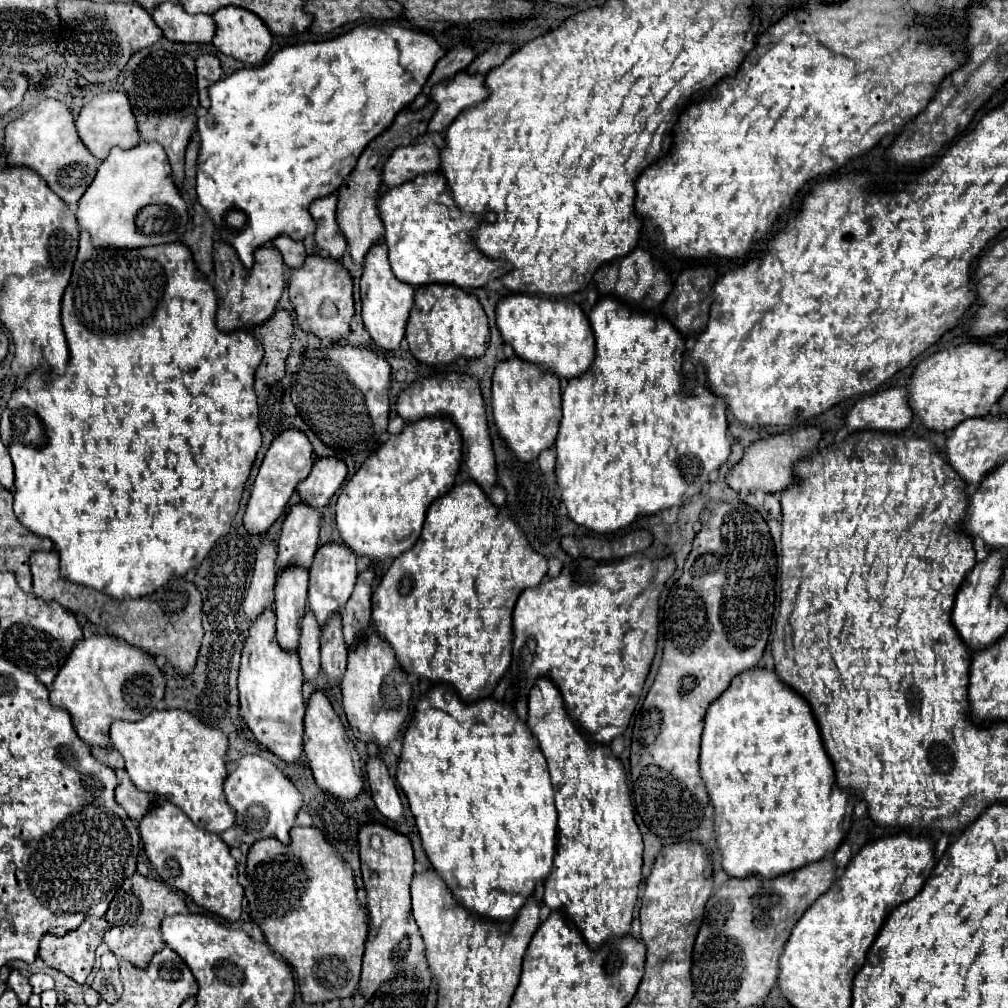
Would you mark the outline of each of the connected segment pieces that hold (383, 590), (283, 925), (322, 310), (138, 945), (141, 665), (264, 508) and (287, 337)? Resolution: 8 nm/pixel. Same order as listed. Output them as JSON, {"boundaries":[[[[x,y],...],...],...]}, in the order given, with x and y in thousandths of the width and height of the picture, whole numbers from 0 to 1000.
{"boundaries":[[[[458,478],[456,482],[450,482],[442,492],[431,496],[423,508],[423,518],[419,524],[419,532],[417,536],[405,546],[401,548],[401,552],[395,552],[389,562],[385,563],[385,567],[381,569],[379,577],[375,579],[373,587],[371,587],[371,597],[369,597],[369,617],[371,623],[375,627],[375,631],[387,639],[387,643],[393,649],[395,659],[401,663],[401,667],[411,669],[415,673],[423,673],[431,679],[444,679],[446,683],[452,685],[452,688],[456,690],[458,696],[468,698],[480,692],[486,692],[494,675],[500,671],[500,667],[506,661],[506,649],[508,649],[508,603],[514,595],[514,591],[518,589],[518,585],[534,581],[544,565],[544,556],[536,550],[530,550],[528,544],[524,544],[524,536],[520,536],[516,524],[512,524],[512,518],[508,516],[504,504],[494,506],[486,494],[476,486],[476,482],[468,480],[468,478]]],[[[292,819],[288,823],[288,829],[290,835],[286,839],[278,837],[274,831],[260,831],[254,833],[246,845],[246,857],[244,857],[246,877],[242,885],[248,899],[248,911],[262,925],[268,942],[276,944],[296,964],[296,976],[302,994],[315,996],[312,992],[323,994],[331,990],[349,988],[357,972],[361,933],[365,927],[363,903],[353,893],[349,861],[323,835],[321,827],[315,821]]],[[[315,252],[306,254],[298,266],[288,268],[286,290],[296,323],[302,329],[315,333],[323,341],[335,341],[347,333],[347,317],[351,315],[349,276],[333,258],[325,258]]],[[[133,867],[115,885],[115,889],[109,895],[109,901],[105,905],[105,913],[109,917],[109,923],[103,927],[103,937],[109,940],[109,944],[119,950],[127,952],[135,960],[145,960],[149,950],[161,942],[165,937],[159,927],[159,915],[163,909],[179,907],[185,901],[183,889],[165,881],[157,873],[149,873],[141,867]]],[[[93,629],[89,633],[83,633],[75,639],[71,649],[67,651],[63,663],[58,667],[52,683],[50,683],[50,698],[56,702],[63,702],[71,710],[71,718],[75,728],[87,738],[87,740],[101,740],[105,742],[107,736],[107,722],[113,714],[125,714],[125,716],[137,716],[145,712],[155,698],[163,690],[165,677],[161,673],[159,663],[153,659],[153,653],[141,647],[139,643],[131,643],[125,637],[119,637],[111,631]]],[[[294,427],[280,429],[268,440],[268,444],[260,456],[258,468],[252,476],[250,490],[248,490],[248,496],[244,502],[244,510],[242,510],[242,524],[246,530],[258,532],[268,526],[268,522],[282,510],[282,504],[284,504],[288,492],[292,490],[296,478],[300,478],[306,472],[306,468],[310,466],[310,460],[312,460],[310,442],[300,429],[294,429]]],[[[276,306],[270,315],[256,325],[256,335],[262,343],[262,355],[254,367],[254,375],[270,383],[282,371],[282,359],[292,337],[292,321],[288,310]]]]}

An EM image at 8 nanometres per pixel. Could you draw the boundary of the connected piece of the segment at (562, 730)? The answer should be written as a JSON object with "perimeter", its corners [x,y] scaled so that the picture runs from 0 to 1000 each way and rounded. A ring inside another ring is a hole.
{"perimeter":[[[532,675],[526,687],[524,722],[542,750],[554,804],[554,839],[548,867],[540,877],[540,897],[548,905],[562,907],[573,919],[583,938],[591,942],[601,933],[615,931],[625,925],[627,907],[633,893],[633,877],[637,873],[637,827],[629,815],[621,766],[615,754],[607,750],[603,740],[585,738],[573,726],[567,714],[563,714],[556,687],[552,687],[552,681],[546,675]]]}

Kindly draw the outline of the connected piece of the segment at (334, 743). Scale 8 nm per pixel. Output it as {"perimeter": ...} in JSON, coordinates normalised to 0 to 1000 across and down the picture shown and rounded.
{"perimeter":[[[312,687],[306,702],[304,702],[304,712],[302,712],[302,746],[308,758],[308,764],[312,768],[313,778],[317,780],[317,784],[325,786],[327,790],[339,794],[339,796],[347,796],[351,794],[361,780],[361,772],[357,766],[357,752],[355,746],[349,738],[349,734],[345,732],[337,712],[333,710],[329,698],[325,696],[325,692],[319,687]]]}

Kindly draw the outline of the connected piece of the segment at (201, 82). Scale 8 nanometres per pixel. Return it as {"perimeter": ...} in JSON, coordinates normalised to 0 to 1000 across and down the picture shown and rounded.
{"perimeter":[[[198,56],[194,60],[194,81],[196,81],[196,97],[198,97],[198,105],[206,107],[208,99],[206,99],[206,87],[208,83],[212,83],[214,79],[218,79],[220,75],[220,67],[214,56]]]}

